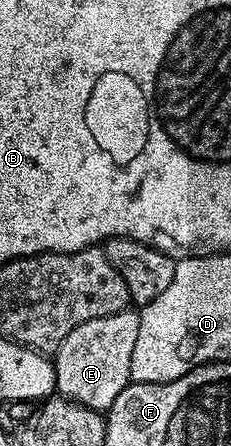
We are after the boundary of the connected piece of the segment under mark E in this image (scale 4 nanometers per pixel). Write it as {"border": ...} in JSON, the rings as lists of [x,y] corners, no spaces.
{"border":[[[126,308],[118,314],[87,320],[87,324],[79,324],[79,328],[71,331],[52,359],[57,377],[56,393],[70,402],[108,412],[111,404],[115,404],[115,396],[131,381],[131,352],[135,352],[140,319],[136,309]]]}

